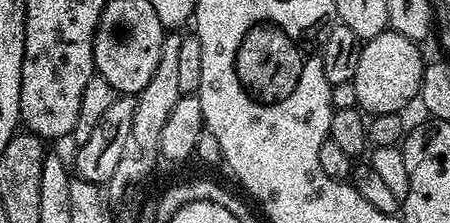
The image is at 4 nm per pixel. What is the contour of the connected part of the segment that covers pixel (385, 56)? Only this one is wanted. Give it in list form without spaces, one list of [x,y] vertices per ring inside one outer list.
[[[386,30],[373,40],[363,41],[358,58],[358,70],[354,70],[352,85],[356,103],[369,117],[391,112],[403,113],[404,107],[420,95],[426,59],[420,53],[421,45],[402,34]]]

